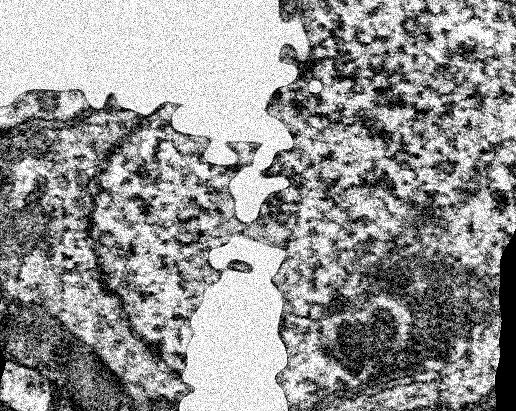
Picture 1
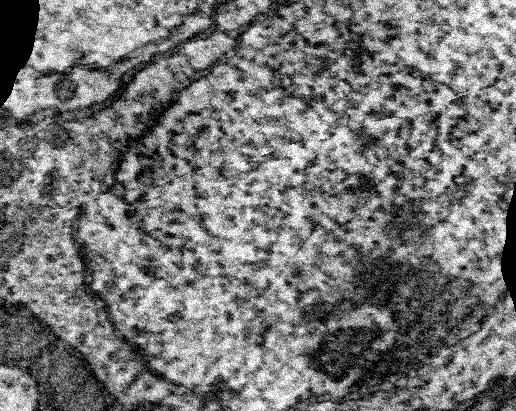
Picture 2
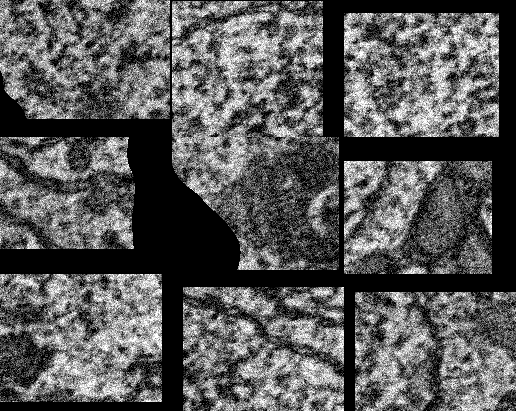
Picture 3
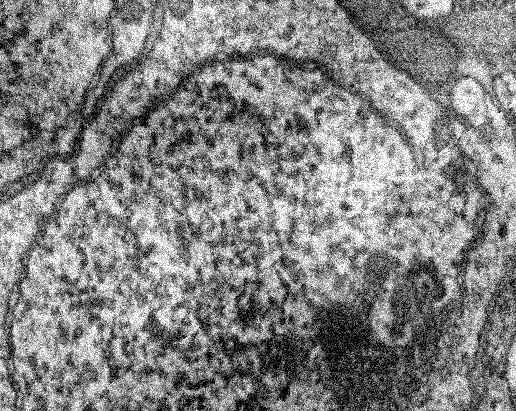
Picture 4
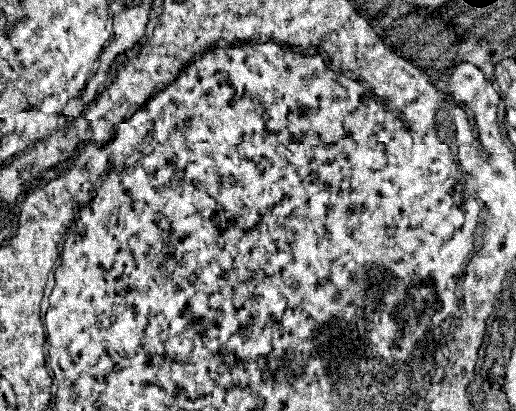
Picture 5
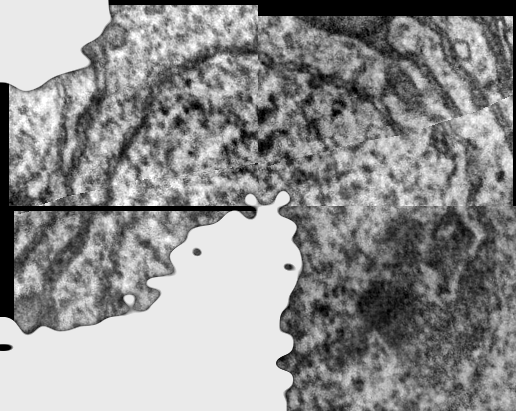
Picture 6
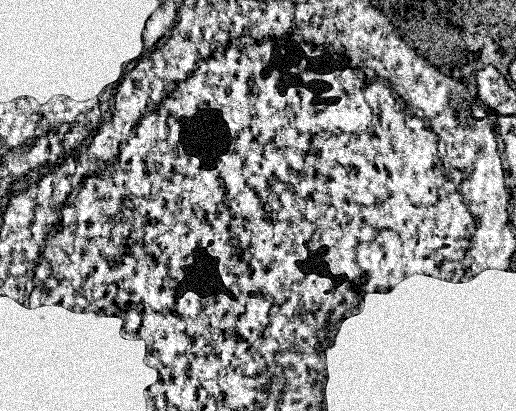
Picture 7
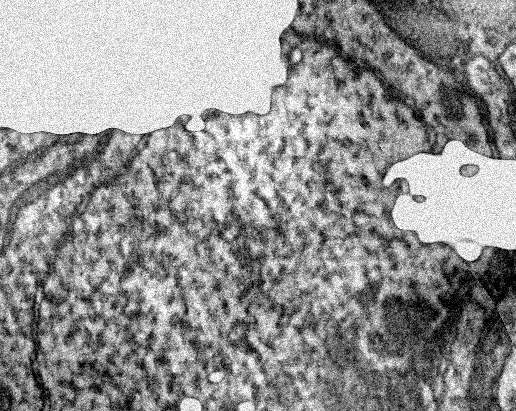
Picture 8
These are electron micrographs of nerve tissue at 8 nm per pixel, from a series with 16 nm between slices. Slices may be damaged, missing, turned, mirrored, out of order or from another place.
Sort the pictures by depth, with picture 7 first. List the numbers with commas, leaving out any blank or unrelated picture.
7, 8, 1, 3, 2, 4, 5, 6

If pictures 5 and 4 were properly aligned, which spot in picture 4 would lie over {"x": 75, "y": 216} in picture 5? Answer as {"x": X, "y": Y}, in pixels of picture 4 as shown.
{"x": 40, "y": 228}

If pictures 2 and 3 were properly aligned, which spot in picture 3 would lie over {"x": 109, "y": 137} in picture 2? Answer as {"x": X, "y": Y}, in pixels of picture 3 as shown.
{"x": 47, "y": 215}

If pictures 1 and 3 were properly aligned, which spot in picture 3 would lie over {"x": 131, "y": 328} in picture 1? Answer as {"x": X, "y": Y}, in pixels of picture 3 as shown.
{"x": 387, "y": 177}

